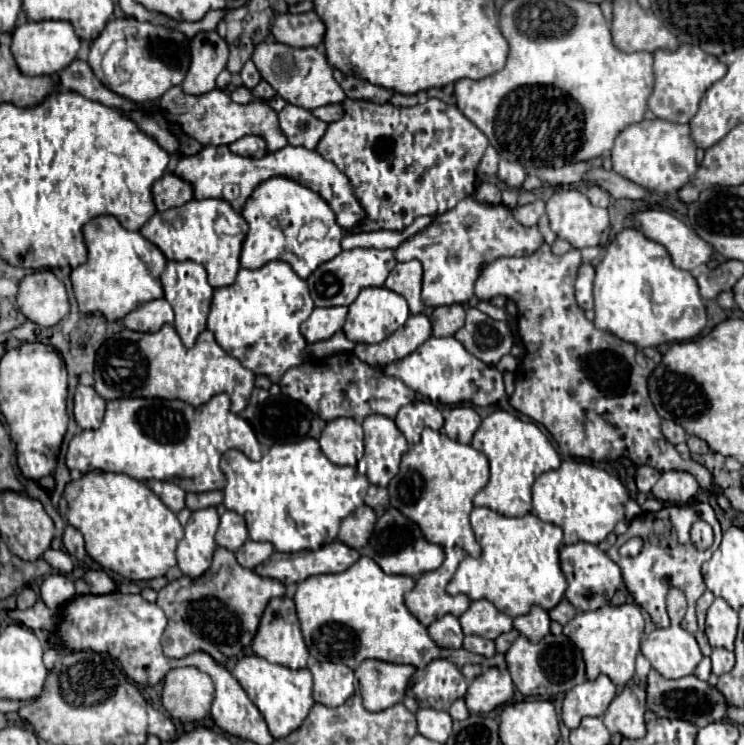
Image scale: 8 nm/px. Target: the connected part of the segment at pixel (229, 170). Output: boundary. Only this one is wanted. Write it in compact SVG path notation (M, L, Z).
M205 146L201 150L201 154L195 154L193 158L181 158L175 168L175 174L179 174L181 178L185 178L187 182L193 184L197 200L221 198L221 190L225 184L237 184L241 188L241 196L237 200L233 200L233 210L237 210L237 212L243 210L249 194L261 182L265 182L273 176L287 176L299 184L303 184L305 188L319 192L327 200L327 204L333 208L333 212L337 216L337 224L341 228L349 230L365 218L365 212L361 210L357 198L353 198L353 190L349 190L349 180L345 178L345 174L341 174L333 166L333 162L321 158L321 154L317 154L315 150L307 150L307 148L285 146L283 150L265 154L263 158L245 158L245 156L233 154L227 146Z

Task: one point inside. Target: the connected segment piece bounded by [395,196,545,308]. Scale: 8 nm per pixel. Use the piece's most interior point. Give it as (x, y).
(456, 246)

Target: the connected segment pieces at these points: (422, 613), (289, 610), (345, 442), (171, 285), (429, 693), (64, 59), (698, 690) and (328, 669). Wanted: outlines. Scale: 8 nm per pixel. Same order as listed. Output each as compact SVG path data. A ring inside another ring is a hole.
M453 548L447 550L445 562L431 572L425 572L417 582L415 588L409 590L405 594L405 604L409 608L409 612L423 624L429 626L431 622L435 622L437 618L445 616L445 614L453 614L453 616L461 616L467 608L469 608L469 598L465 594L457 594L457 596L449 596L445 592L445 586L449 584L449 580L453 578L459 562L465 558L467 554L461 548Z
M281 596L281 598L271 598L269 600L269 604L265 606L265 612L261 616L257 634L253 638L251 650L261 658L269 658L269 662L273 662L273 664L283 664L283 666L289 666L293 670L297 670L301 666L307 666L309 652L307 652L307 646L305 646L303 636L301 636L299 618L295 614L293 598Z
M353 418L331 420L319 438L323 454L339 466L357 466L364 455L364 432Z
M191 260L169 262L161 276L161 284L165 290L167 302L175 310L175 330L181 336L183 344L187 348L191 348L195 344L197 336L205 330L205 322L209 316L209 306L211 306L211 298L213 298L213 288L207 282L207 272L205 272L203 264L197 264Z
M439 658L425 666L425 676L413 684L413 692L421 706L447 712L455 700L465 696L467 680L453 662Z
M43 20L43 22L25 22L13 32L13 56L23 74L45 76L65 70L79 52L81 40L75 34L73 26L65 20Z
M649 670L647 674L647 710L657 714L659 718L671 718L671 720L687 720L699 728L713 724L713 722L723 722L727 720L727 700L725 696L715 688L709 686L709 682L699 680L697 676L683 676L675 680L663 678L657 670Z
M315 662L311 666L313 674L313 700L335 708L341 706L355 690L353 670L345 664L333 662Z

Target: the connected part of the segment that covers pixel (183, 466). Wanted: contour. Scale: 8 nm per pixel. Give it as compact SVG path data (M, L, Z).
M217 394L203 406L191 406L181 400L161 400L161 398L117 398L107 402L107 412L97 430L83 430L69 442L67 468L79 470L113 470L119 474L129 474L137 480L167 480L181 486L185 492L209 492L221 490L225 478L219 467L221 454L237 448L251 460L261 460L261 446L255 438L253 428L237 414L229 410L229 396Z

